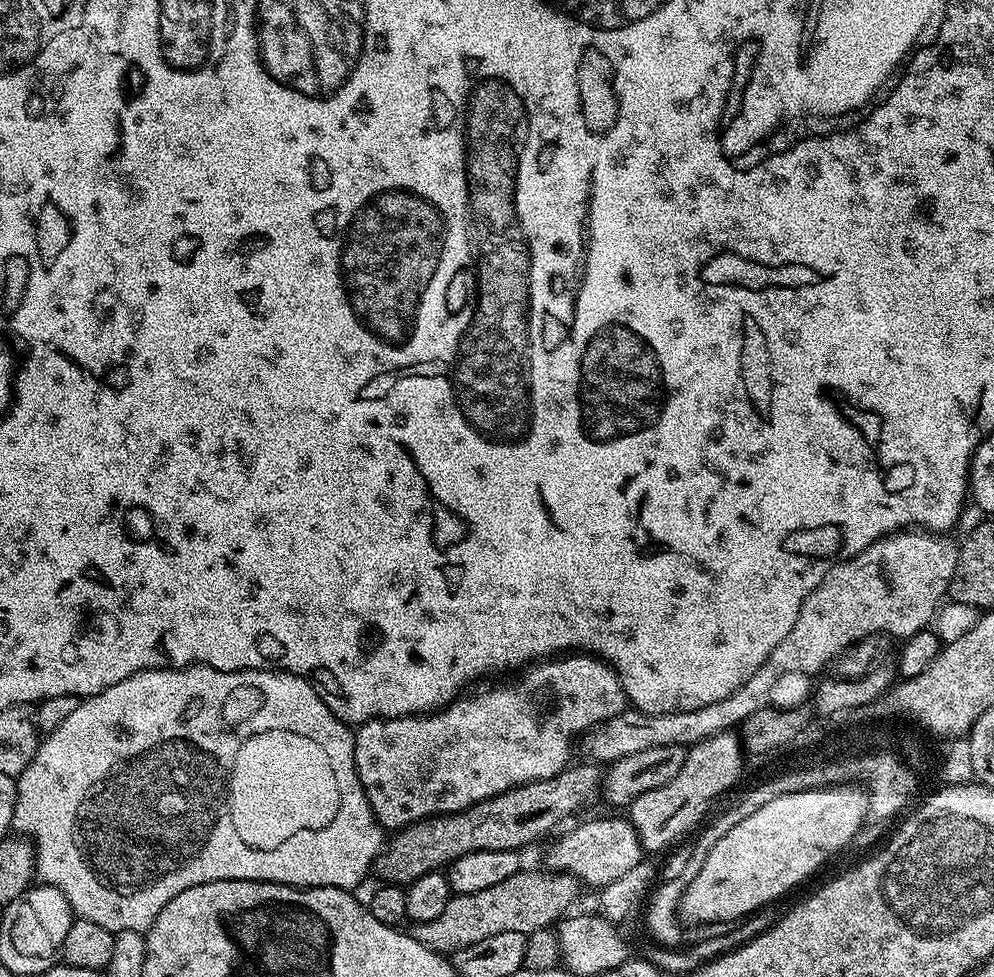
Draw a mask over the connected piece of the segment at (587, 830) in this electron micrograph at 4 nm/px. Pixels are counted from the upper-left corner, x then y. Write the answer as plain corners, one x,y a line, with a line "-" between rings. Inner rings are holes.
612,814
609,820
588,820
577,828
572,828
561,840
556,840
548,848
547,866
553,873
568,873
581,885
589,884
593,890
605,888
610,882
622,878
626,870
642,862
640,839
631,819
620,814

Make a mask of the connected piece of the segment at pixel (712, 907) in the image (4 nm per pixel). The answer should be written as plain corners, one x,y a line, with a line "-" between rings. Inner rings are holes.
838,784
831,788
808,788
803,792
782,794
782,798
774,798
774,802
762,806
762,810
754,810
750,818
742,818
734,830
722,834
722,838
714,842
714,850
710,850
706,862
702,862
702,870
698,870
696,877
684,887
679,915
692,926
728,924
786,895
795,884
818,871
835,852
842,851
859,834
868,816
868,799
869,793
863,787

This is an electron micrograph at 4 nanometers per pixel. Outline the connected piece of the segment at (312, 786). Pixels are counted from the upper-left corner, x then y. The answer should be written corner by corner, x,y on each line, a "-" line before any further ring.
193,664
186,668
148,668
138,674
130,674
130,678
122,678
114,686
102,690
96,696
89,696
81,699
78,710
74,710
64,721
58,730
47,733
41,739
36,748
34,758
22,774
15,777
16,782
16,805
12,815
12,828
15,829
21,837
32,841
36,849
36,870
35,875
43,883
50,884
59,890
66,898
66,902
72,907
73,913
81,920
98,922
106,930
113,934
134,930
141,934
147,933
151,928
154,918
162,914
162,906
170,902
170,898
182,894
182,890
190,890
190,886
202,886
206,882
218,882
219,880
267,880
269,884
290,884
297,888
347,888
356,890
356,887
367,878
368,872
373,869
374,861
380,855
385,843
386,832
380,827
380,823
374,818
370,810
370,802
364,793
362,782
358,778
358,770
354,766
354,742
356,741
353,729
344,721
339,720
322,698
312,689
310,681
303,676
295,676
289,672
279,670
249,670
246,672
223,672
217,668
206,668
203,664

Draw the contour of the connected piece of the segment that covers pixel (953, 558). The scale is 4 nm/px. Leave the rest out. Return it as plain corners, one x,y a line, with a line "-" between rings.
901,530
875,540
857,556
840,561
802,602
798,622
794,622
790,634
786,634
782,642
774,646
770,658
766,658
766,662
762,662
762,666
758,666
758,670
754,670
754,674
750,674
750,678
746,678
746,682
742,682
734,694
721,698
719,702
710,702
710,706
698,706
698,710
682,710
670,714
646,714
635,710
619,712
583,741
585,750
593,756
589,757
596,762
611,762
626,758
626,754
638,754
638,750
650,750
654,746
682,746
687,750
706,738
714,738
714,734
739,729
744,720
750,718
750,714
758,714
758,710
769,707
770,690
782,674
798,671
812,678
816,676
815,672
822,671
828,663
829,667
852,644
867,636
885,633
892,638
907,638
916,632
925,631
935,621
942,601
948,596
948,587
958,562
960,549
957,541
948,539
952,538
927,530

